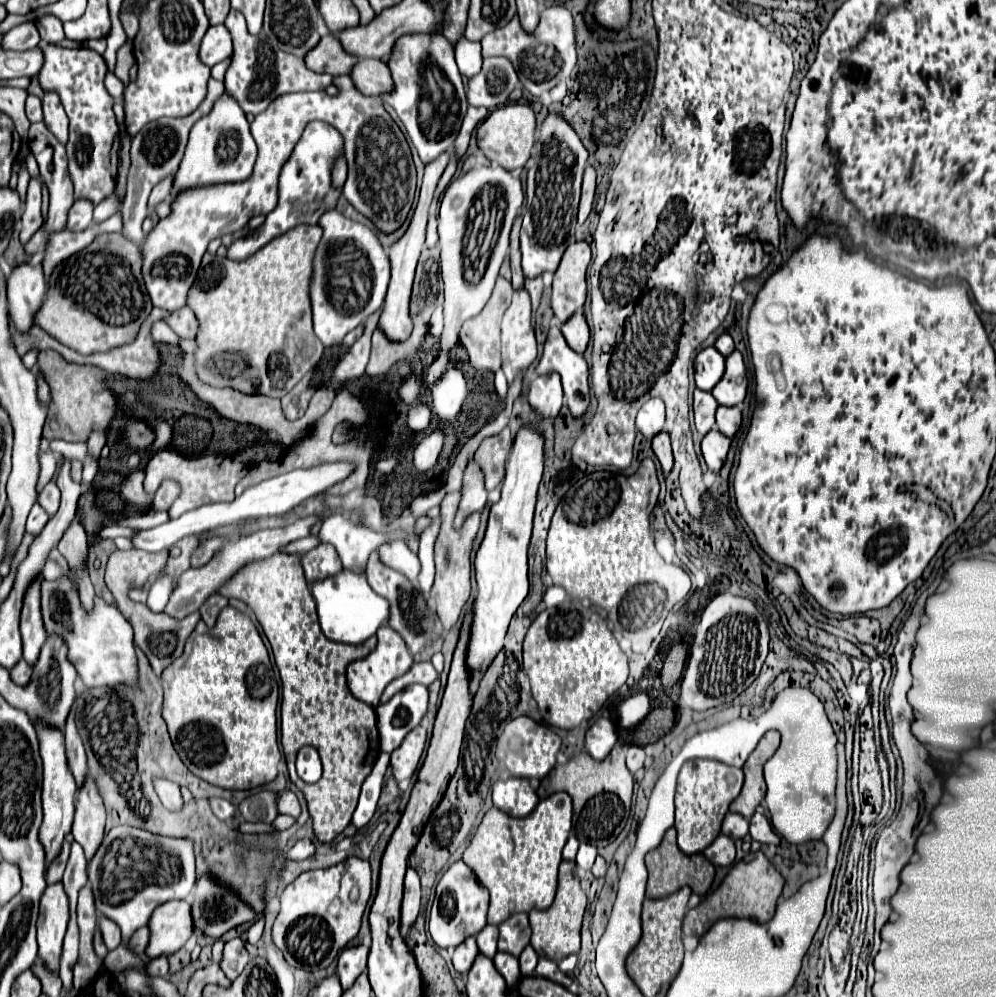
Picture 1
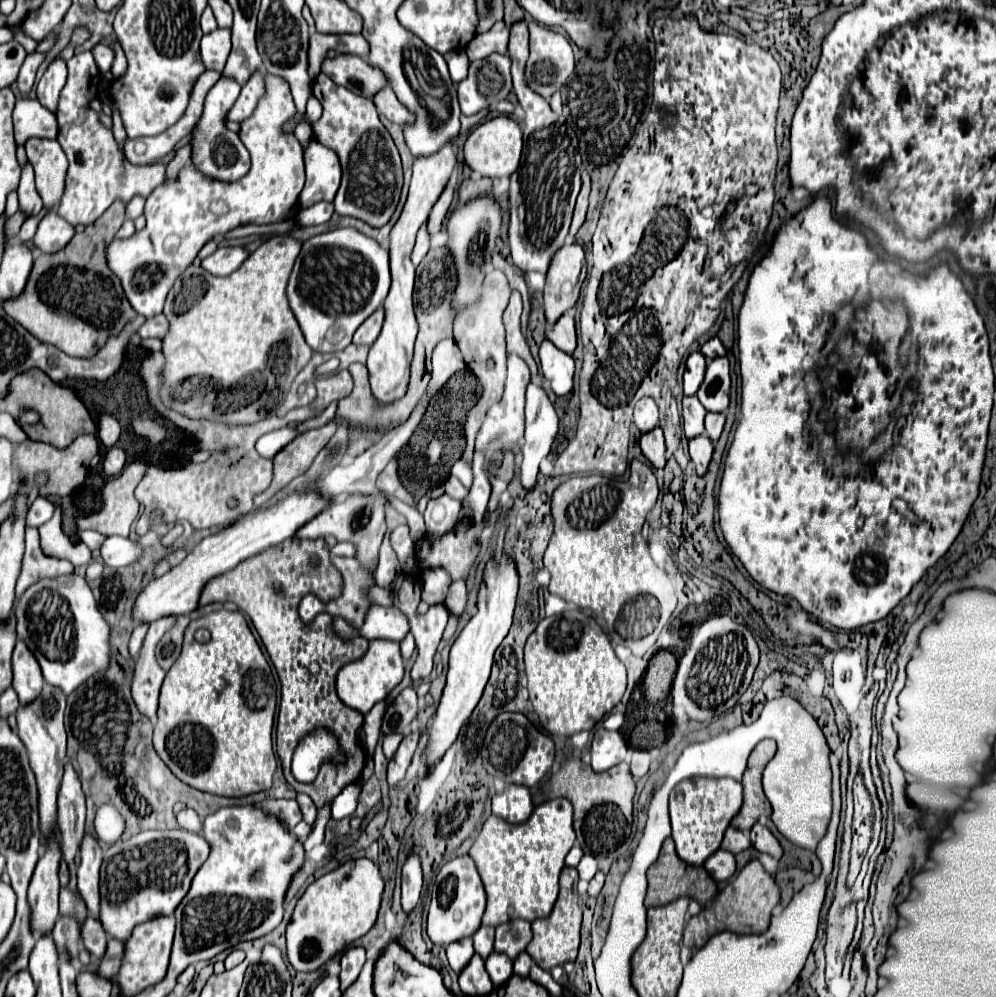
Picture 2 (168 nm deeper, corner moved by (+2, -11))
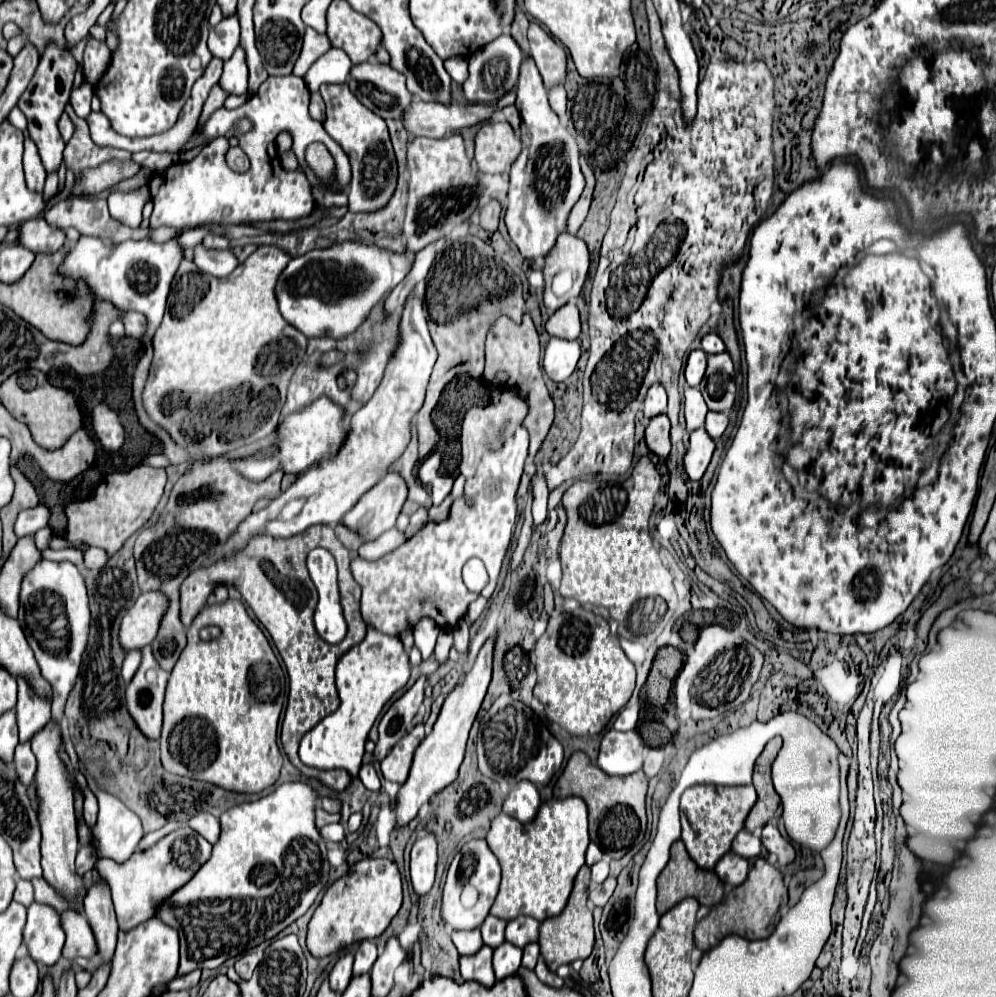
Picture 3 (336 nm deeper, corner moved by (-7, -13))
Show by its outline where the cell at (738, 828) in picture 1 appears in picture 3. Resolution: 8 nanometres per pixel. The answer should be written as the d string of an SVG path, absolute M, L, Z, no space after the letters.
M742 830L734 842L732 842L732 852L736 852L738 856L744 856L744 858L756 858L760 854L760 836L758 834L752 834L748 830Z

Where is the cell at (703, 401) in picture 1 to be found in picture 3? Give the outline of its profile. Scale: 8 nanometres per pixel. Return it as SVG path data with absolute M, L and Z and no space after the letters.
M698 388L684 390L684 414L686 414L686 428L690 432L696 428L702 428L702 422L708 414L708 406Z

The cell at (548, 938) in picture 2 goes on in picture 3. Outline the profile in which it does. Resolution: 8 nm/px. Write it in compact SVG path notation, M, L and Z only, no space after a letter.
M582 866L576 880L574 880L574 890L568 898L568 904L560 916L546 918L540 924L540 936L542 938L542 958L546 964L556 972L558 966L562 964L572 964L574 960L584 960L590 956L594 948L594 926L592 926L592 910L588 908L588 886L590 886L590 868Z

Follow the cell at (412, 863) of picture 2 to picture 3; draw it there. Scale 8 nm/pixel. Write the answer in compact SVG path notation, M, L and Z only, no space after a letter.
M428 832L416 840L410 860L410 878L412 878L414 892L418 896L424 896L432 888L434 874L436 874L436 860L438 860L436 838L432 832Z

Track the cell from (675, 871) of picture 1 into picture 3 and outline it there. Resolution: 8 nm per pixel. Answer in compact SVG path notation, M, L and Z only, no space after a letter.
M676 840L672 844L672 856L670 862L666 864L666 868L662 870L662 874L658 876L658 914L668 912L672 906L676 906L680 900L684 900L686 896L698 898L702 902L702 898L706 898L706 906L716 906L722 900L722 882L718 880L718 876L714 872L708 870L700 870L696 866L696 862L690 858L690 854L684 848L682 840Z

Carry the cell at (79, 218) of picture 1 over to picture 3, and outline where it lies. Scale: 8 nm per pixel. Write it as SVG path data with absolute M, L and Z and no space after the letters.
M44 218L26 220L18 228L18 244L24 244L34 254L38 252L58 252L66 236L62 230L54 230L46 224Z

